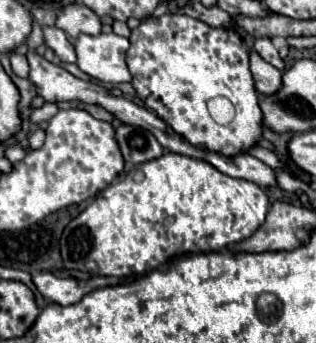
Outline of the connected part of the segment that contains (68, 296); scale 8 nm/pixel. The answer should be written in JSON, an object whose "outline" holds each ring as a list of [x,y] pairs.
{"outline":[[[42,271],[42,273],[34,275],[32,281],[46,301],[58,303],[58,305],[72,305],[72,303],[78,303],[88,291],[94,291],[94,289],[106,287],[106,285],[116,285],[124,279],[96,275],[88,281],[78,281],[78,279],[62,279],[62,277],[52,275],[50,271]]]}

